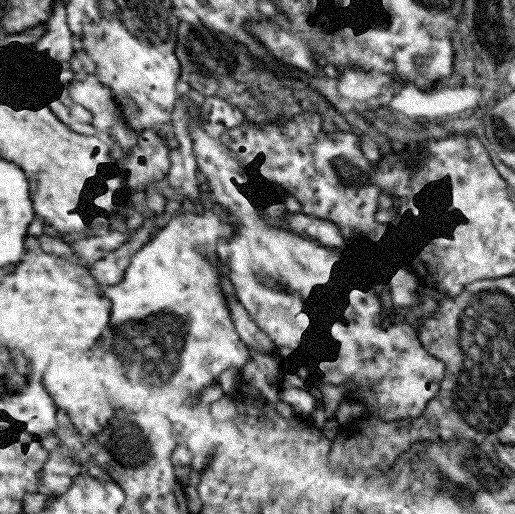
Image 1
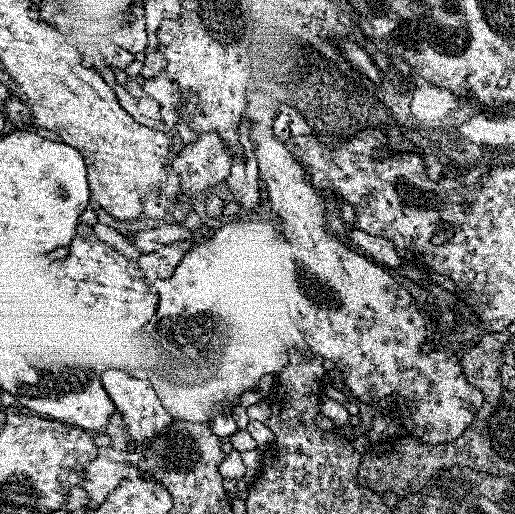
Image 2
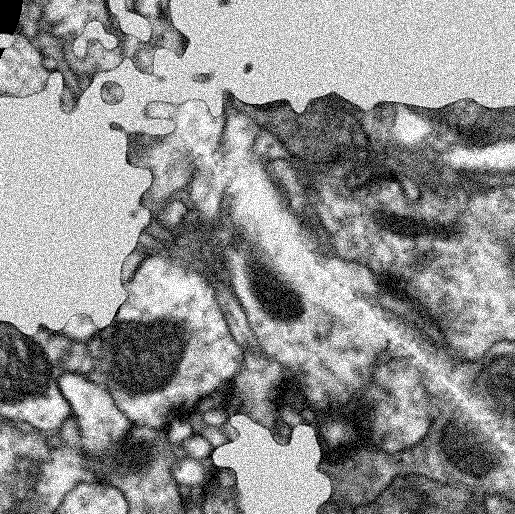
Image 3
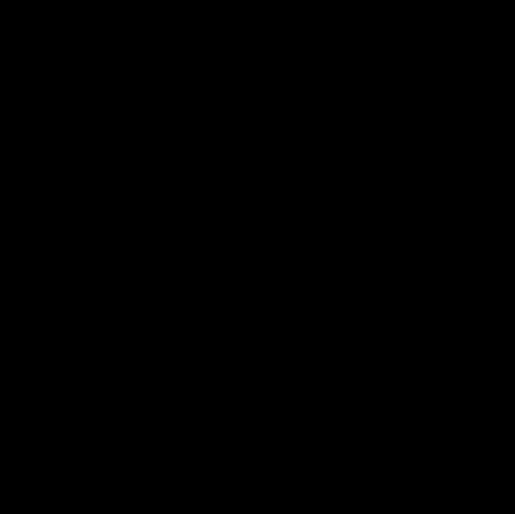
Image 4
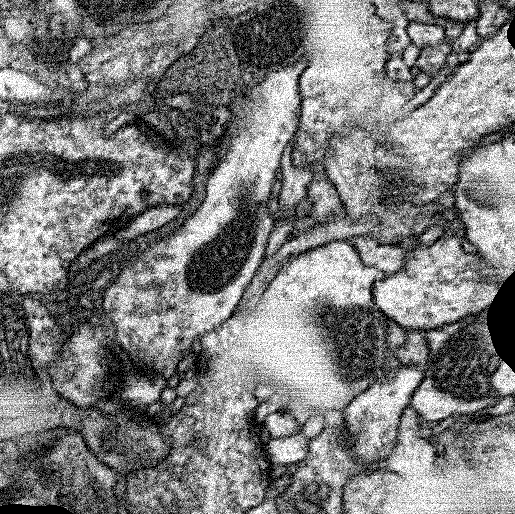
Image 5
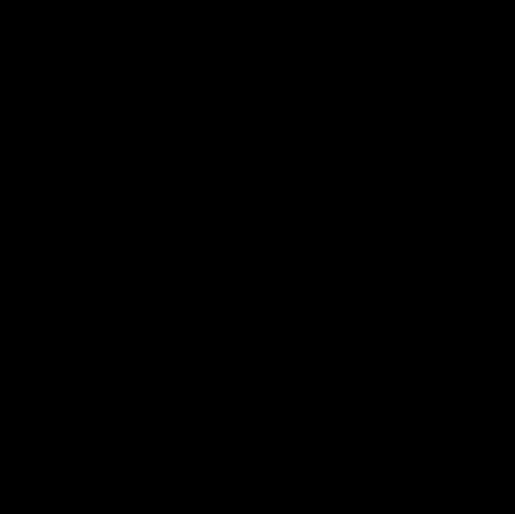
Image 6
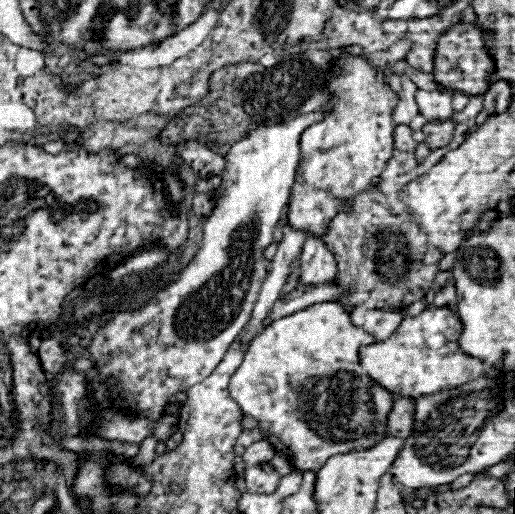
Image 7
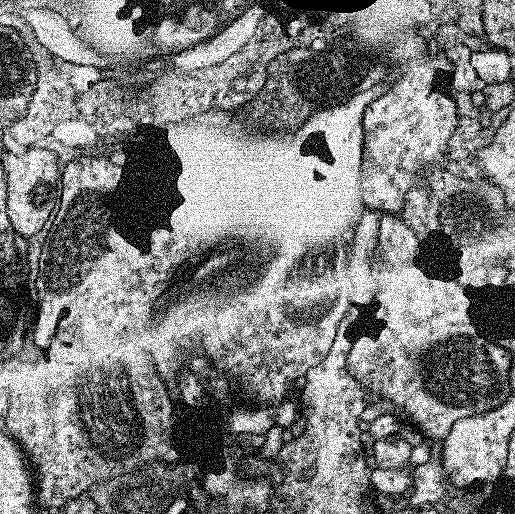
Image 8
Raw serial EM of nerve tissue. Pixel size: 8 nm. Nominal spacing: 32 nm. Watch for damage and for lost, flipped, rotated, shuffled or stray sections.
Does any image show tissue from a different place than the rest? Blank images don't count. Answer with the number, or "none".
none

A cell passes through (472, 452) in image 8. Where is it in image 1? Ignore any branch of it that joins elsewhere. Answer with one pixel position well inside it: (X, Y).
(77, 394)

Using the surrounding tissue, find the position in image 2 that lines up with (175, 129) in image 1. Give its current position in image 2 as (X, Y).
(240, 131)

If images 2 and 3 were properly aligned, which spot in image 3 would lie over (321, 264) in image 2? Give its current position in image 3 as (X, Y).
(282, 270)

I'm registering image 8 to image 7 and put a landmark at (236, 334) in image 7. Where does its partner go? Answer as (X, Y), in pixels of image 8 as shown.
(345, 310)

